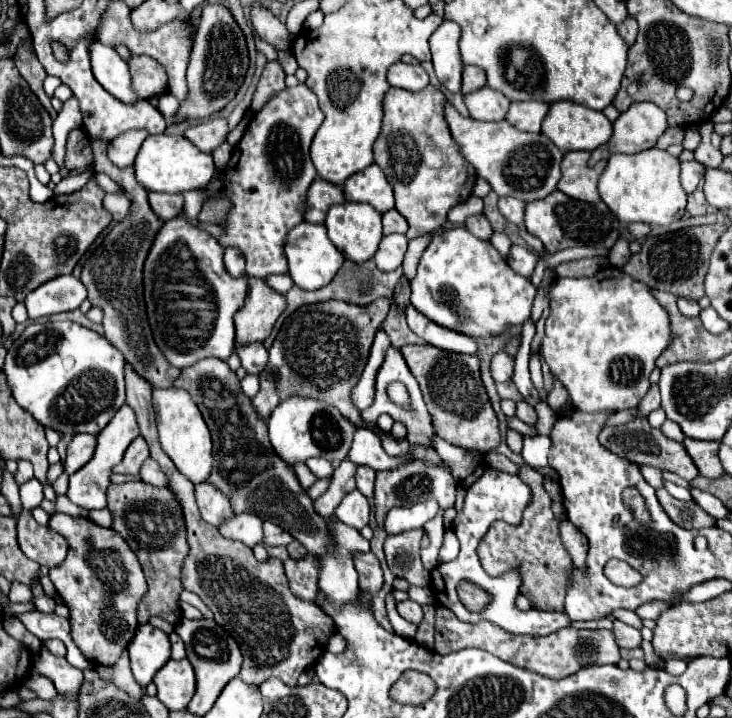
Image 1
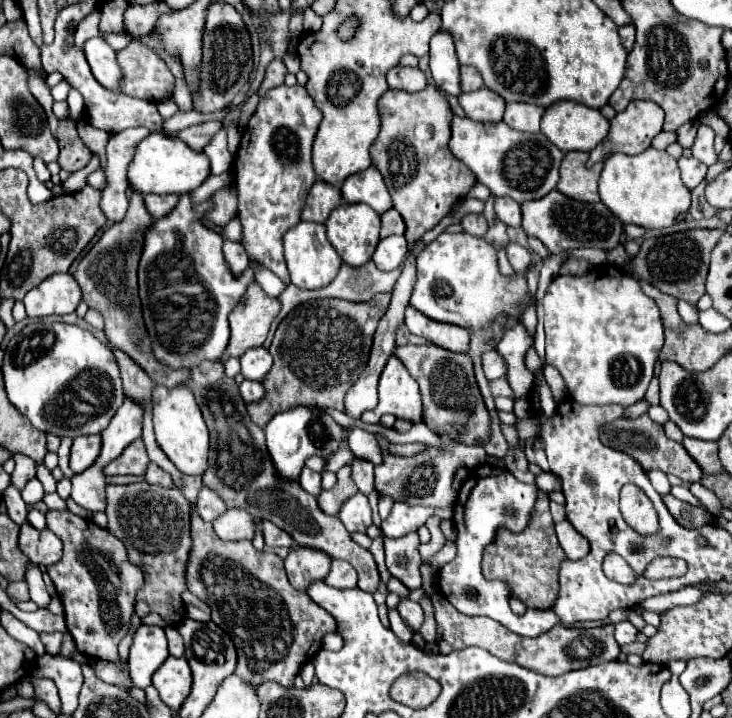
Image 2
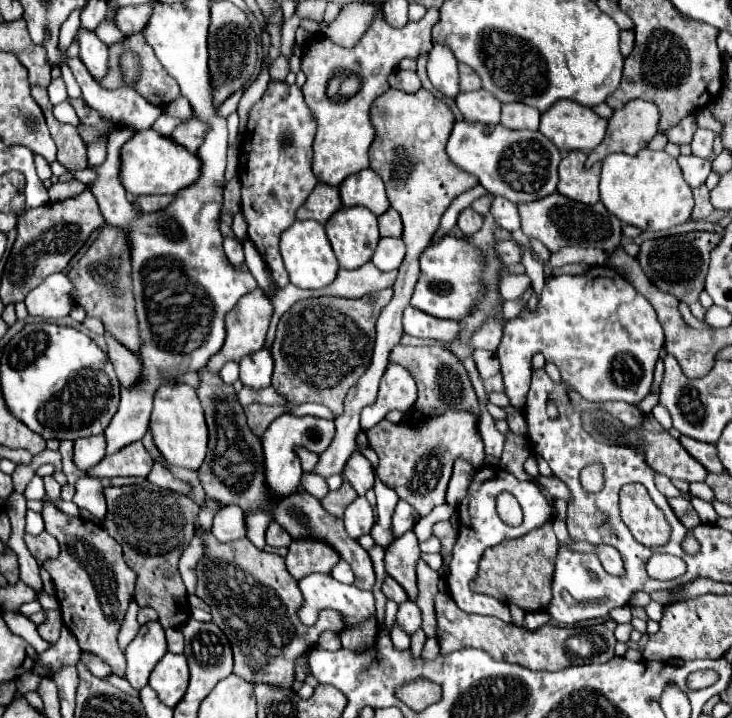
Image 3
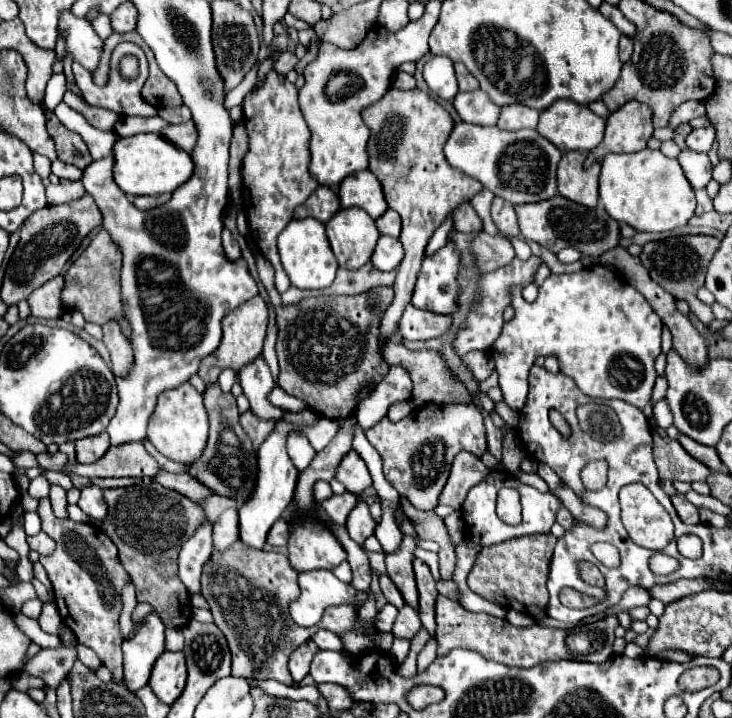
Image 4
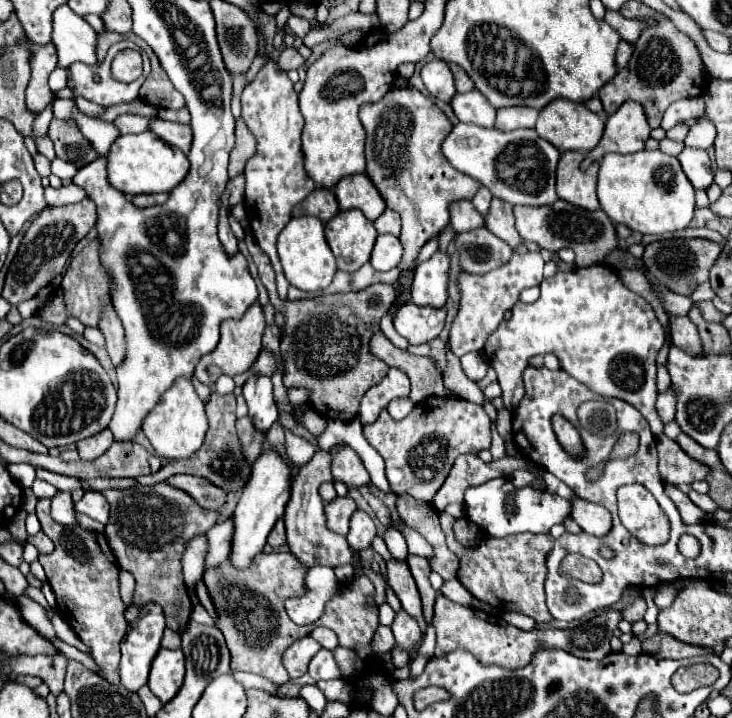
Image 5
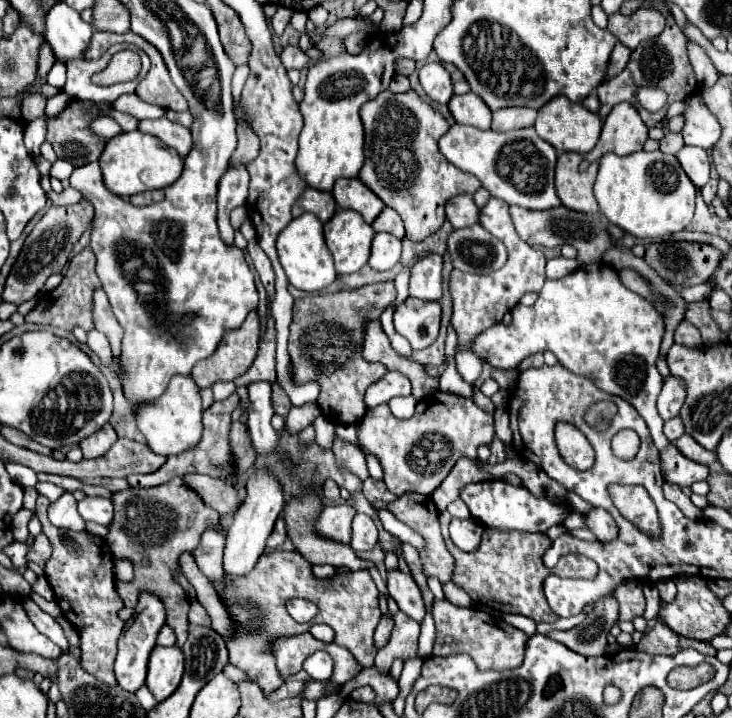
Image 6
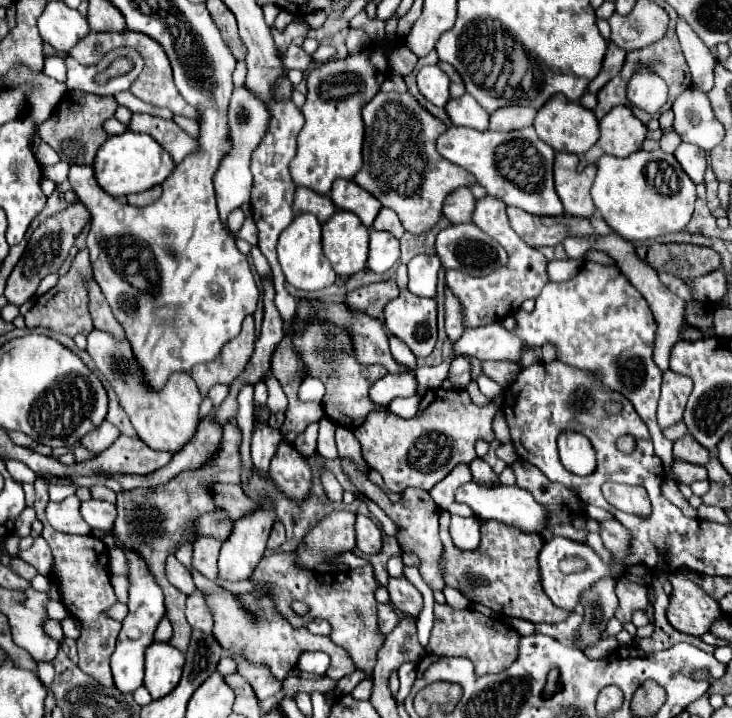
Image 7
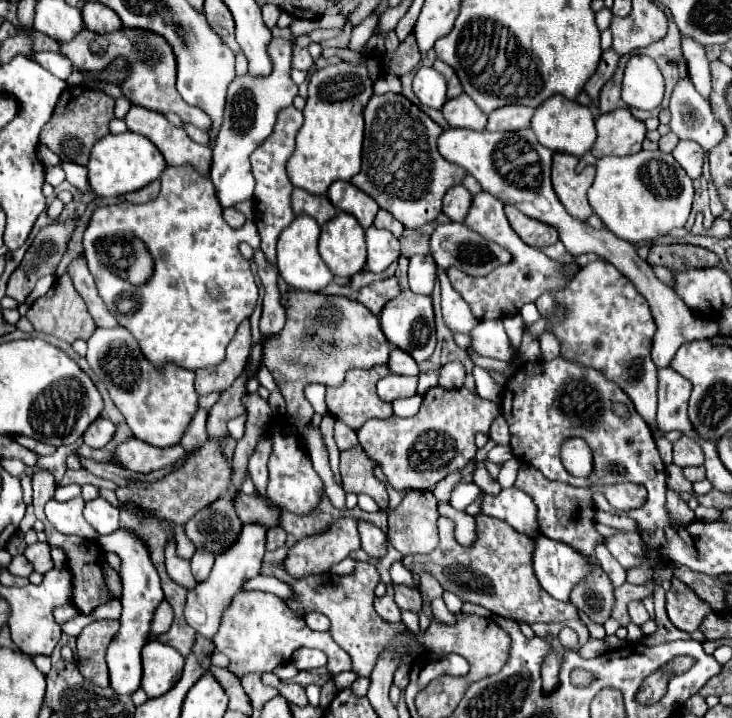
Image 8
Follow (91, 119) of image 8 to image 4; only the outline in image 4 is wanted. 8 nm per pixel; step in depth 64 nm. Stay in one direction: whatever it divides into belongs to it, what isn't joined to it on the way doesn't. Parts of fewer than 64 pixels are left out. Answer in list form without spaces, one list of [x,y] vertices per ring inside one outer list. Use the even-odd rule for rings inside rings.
[[[48,114],[46,118],[48,118],[46,130],[56,144],[58,158],[66,164],[72,164],[72,166],[84,170],[92,162],[92,156],[88,152],[86,142],[80,138],[80,134],[68,130],[54,114]]]

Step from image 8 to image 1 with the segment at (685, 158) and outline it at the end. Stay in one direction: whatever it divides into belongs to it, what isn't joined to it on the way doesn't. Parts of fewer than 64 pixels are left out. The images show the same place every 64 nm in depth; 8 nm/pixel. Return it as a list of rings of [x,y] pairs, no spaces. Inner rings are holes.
[[[692,160],[692,162],[682,162],[682,176],[680,176],[680,180],[682,180],[682,186],[684,186],[684,190],[686,190],[688,194],[692,194],[692,192],[696,190],[696,186],[698,186],[698,182],[702,180],[704,172],[706,172],[706,166],[702,166],[702,164],[696,162],[696,160]]]

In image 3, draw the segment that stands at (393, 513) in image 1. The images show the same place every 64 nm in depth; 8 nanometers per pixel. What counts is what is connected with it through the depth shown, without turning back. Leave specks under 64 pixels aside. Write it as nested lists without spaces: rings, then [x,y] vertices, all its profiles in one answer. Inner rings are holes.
[[[400,502],[400,504],[396,506],[394,516],[392,516],[392,528],[394,528],[394,534],[396,534],[396,536],[402,536],[404,532],[412,530],[414,524],[416,524],[418,520],[420,520],[420,514],[418,514],[412,506],[408,506],[406,502]]]

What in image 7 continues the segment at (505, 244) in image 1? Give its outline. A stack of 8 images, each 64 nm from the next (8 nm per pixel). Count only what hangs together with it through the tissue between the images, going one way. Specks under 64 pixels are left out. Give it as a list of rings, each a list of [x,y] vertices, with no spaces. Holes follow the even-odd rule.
[[[584,262],[572,280],[560,284],[548,282],[536,298],[534,312],[526,314],[524,310],[518,310],[516,322],[518,326],[512,332],[508,332],[500,322],[466,330],[448,360],[438,366],[423,366],[415,370],[419,384],[426,389],[439,388],[448,375],[453,357],[459,354],[470,354],[478,360],[518,362],[524,344],[542,346],[544,342],[552,342],[560,362],[588,370],[596,374],[610,390],[624,394],[648,426],[654,440],[654,450],[662,458],[664,466],[674,462],[672,442],[664,438],[656,424],[656,406],[662,380],[662,372],[652,360],[656,322],[642,294],[634,290],[616,266]]]

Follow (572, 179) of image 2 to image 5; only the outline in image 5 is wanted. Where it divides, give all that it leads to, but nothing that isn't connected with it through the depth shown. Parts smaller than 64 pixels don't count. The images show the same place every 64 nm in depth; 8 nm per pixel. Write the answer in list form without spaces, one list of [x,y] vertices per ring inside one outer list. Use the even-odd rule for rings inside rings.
[[[564,152],[558,162],[558,172],[556,172],[556,194],[560,200],[570,202],[574,206],[580,206],[584,210],[598,210],[598,198],[596,194],[599,163],[593,162],[590,170],[580,170],[580,162],[584,160],[582,152]]]

